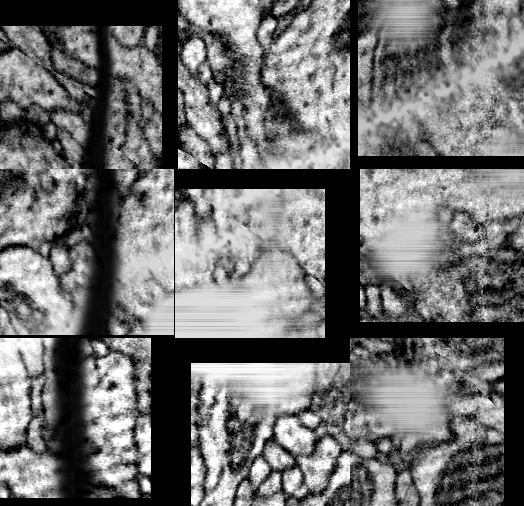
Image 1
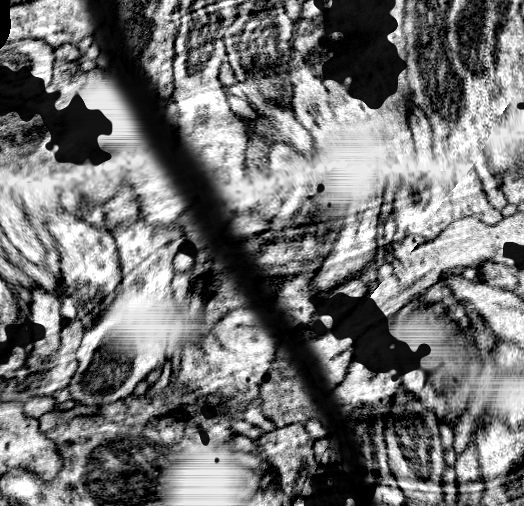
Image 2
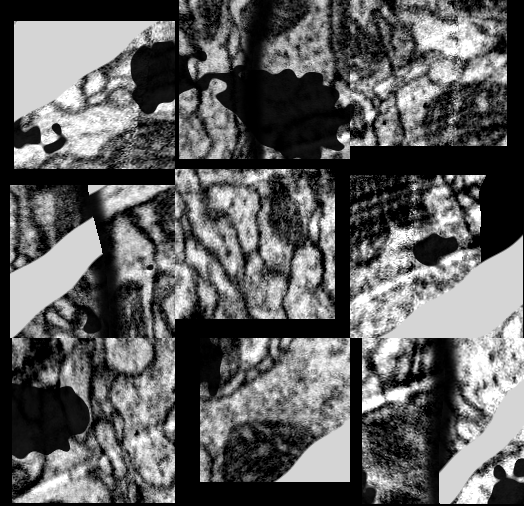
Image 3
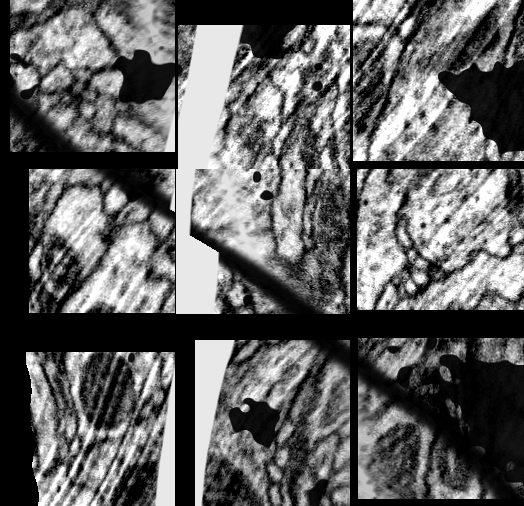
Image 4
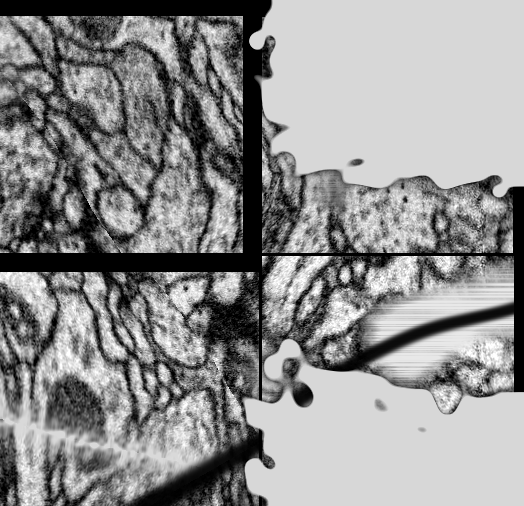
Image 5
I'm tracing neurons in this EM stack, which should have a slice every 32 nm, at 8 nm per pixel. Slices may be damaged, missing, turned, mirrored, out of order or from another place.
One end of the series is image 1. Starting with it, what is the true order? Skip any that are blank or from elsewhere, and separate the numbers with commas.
1, 5, 4, 3, 2

